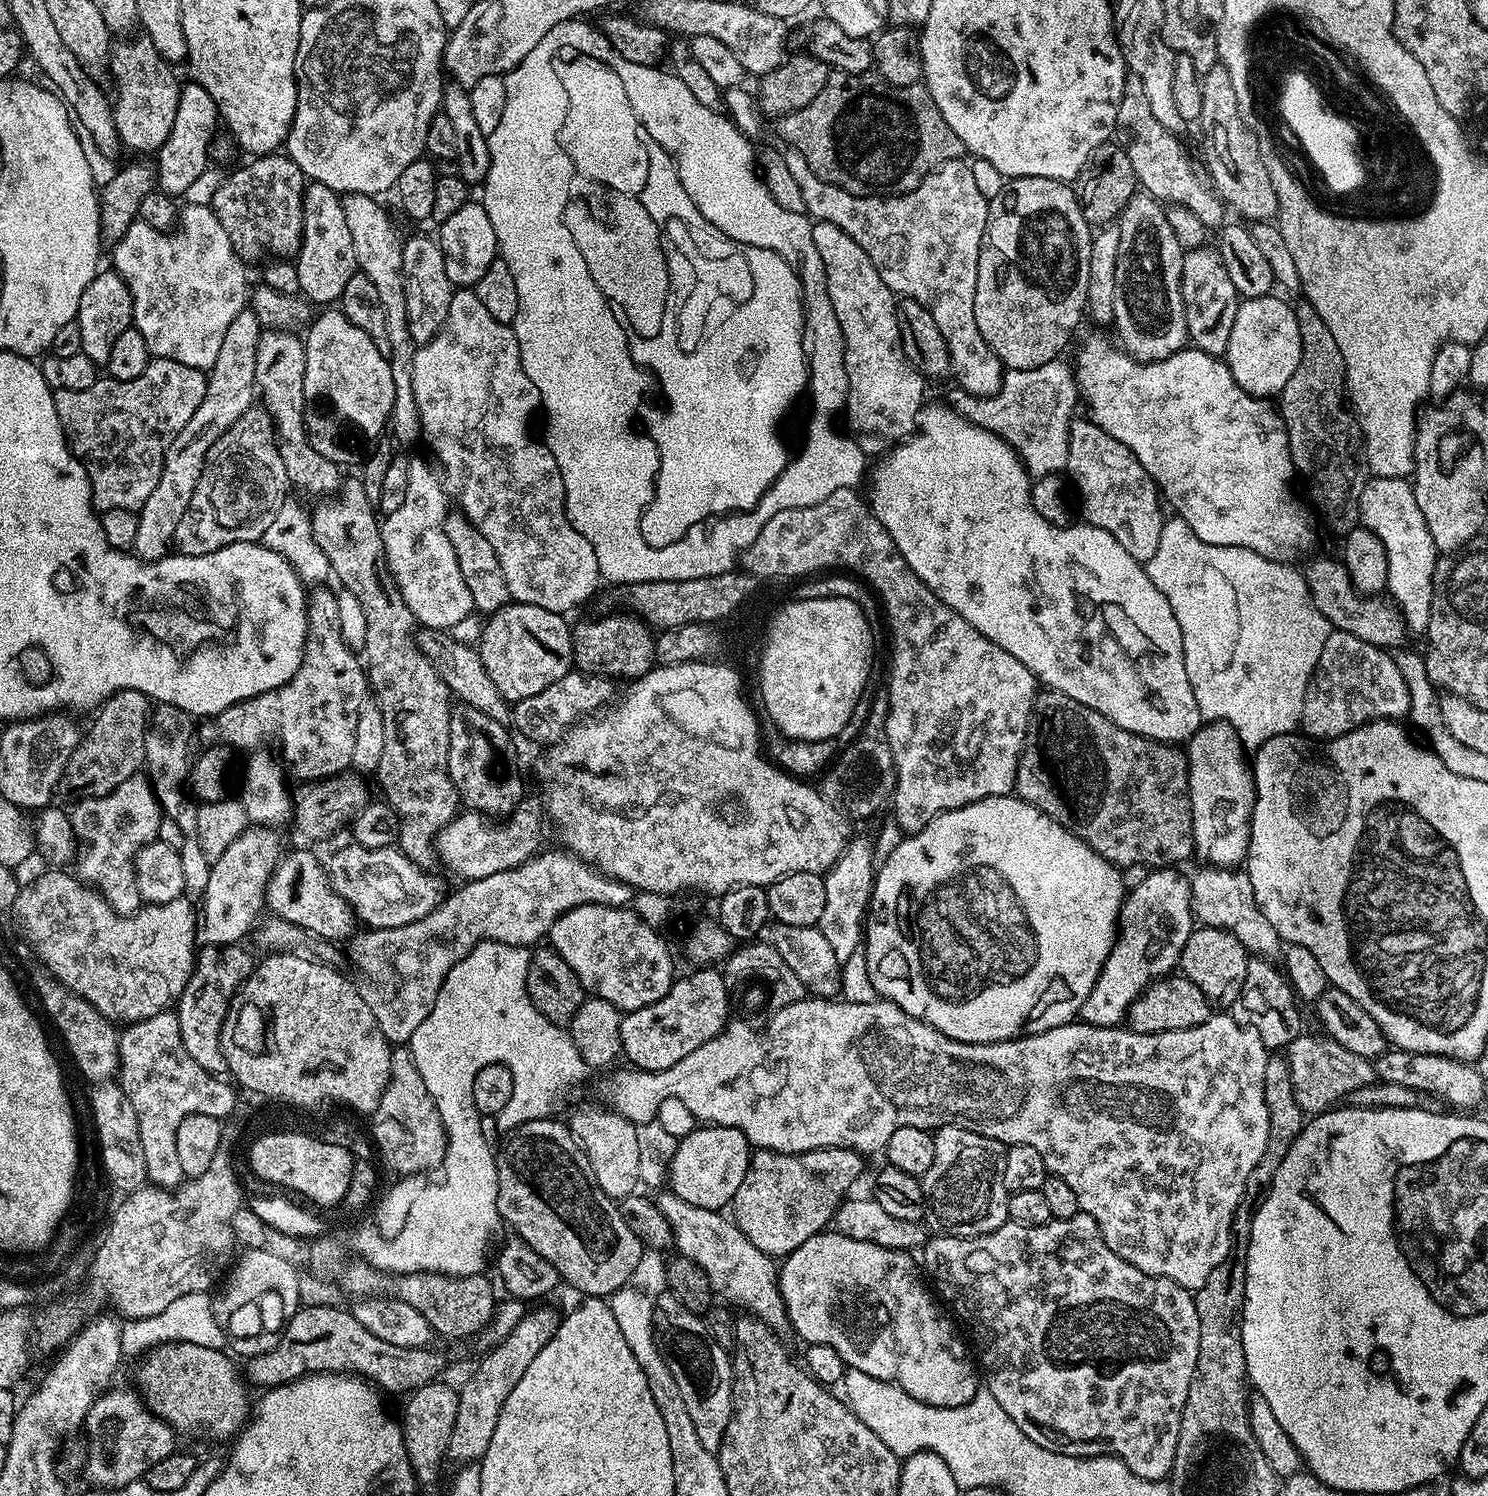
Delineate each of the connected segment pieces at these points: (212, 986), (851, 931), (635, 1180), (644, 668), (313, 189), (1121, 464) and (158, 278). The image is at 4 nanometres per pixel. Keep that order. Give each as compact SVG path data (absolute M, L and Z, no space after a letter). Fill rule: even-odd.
M204 946L199 949L194 960L194 966L199 968L200 972L191 969L188 979L183 981L184 989L174 1005L174 1011L178 1018L178 1030L182 1030L182 1046L186 1054L190 1054L190 1058L194 1058L194 1062L198 1062L202 1070L220 1074L226 1068L220 1037L224 1031L224 1018L228 1015L230 1003L224 996L232 999L228 994L228 988L233 986L232 980L220 980L220 976L212 976L212 972L208 972L208 964L212 964L212 960L208 960L208 949Z
M853 835L848 845L842 850L842 854L832 863L831 868L823 873L824 889L826 890L826 907L822 910L822 918L819 922L820 933L830 942L830 950L836 955L837 961L843 962L856 947L862 944L862 929L865 927L865 915L868 911L868 903L872 896L872 885L877 873L874 868L874 854L872 853L873 841L864 836Z
M607 1106L580 1108L572 1117L567 1117L566 1123L587 1154L590 1166L594 1170L594 1178L606 1195L620 1202L641 1187L638 1174L640 1134L637 1125L622 1118Z
M600 616L597 620L580 620L572 628L573 649L584 651L584 660L593 673L609 678L639 678L654 667L654 632L639 616Z
M312 182L304 189L304 233L300 250L294 257L294 267L303 298L316 306L335 305L342 290L346 290L346 282L350 282L358 270L340 199L341 193L330 190L330 186Z
M1073 419L1072 425L1068 427L1066 469L1084 499L1083 519L1095 528L1110 533L1118 546L1130 554L1130 558L1147 562L1154 558L1154 550L1158 550L1158 538L1162 538L1164 529L1166 512L1162 507L1161 493L1150 474L1142 470L1142 462L1134 458L1126 445L1118 442L1118 438L1110 438L1110 434L1093 424L1091 419L1083 419Z
M185 203L182 208L178 212L178 218L184 222L184 228L176 224L171 230L164 230L160 236L156 236L160 228L155 223L148 222L144 228L144 236L140 236L140 228L135 228L133 224L128 227L122 239L116 241L111 249L111 252L113 251L111 267L124 279L128 276L128 256L132 256L132 276L144 276L144 280L125 280L125 282L127 287L129 284L144 284L144 292L140 292L140 288L129 288L129 290L130 294L136 292L136 298L132 301L132 323L142 334L142 338L146 338L149 353L162 360L173 360L182 362L191 368L208 370L211 369L214 358L218 358L218 350L222 346L222 338L226 338L226 330L230 327L230 322L234 322L234 318L238 318L238 314L249 303L250 283L248 284L248 276L244 273L245 261L241 260L240 253L234 250L234 246L230 242L230 234L226 234L226 230L222 230L222 222L218 222L211 207ZM148 240L160 240L160 252L156 252L156 244L148 244Z

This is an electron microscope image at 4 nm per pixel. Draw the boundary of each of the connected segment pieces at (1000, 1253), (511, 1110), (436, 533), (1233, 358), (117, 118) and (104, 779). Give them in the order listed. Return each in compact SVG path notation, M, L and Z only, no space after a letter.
M1078 1211L1074 1217L1065 1220L1051 1219L1048 1223L1033 1228L1009 1222L1003 1224L998 1230L981 1236L936 1234L933 1237L933 1240L931 1237L922 1248L922 1253L924 1252L923 1271L934 1288L934 1283L936 1283L935 1291L939 1299L945 1305L948 1303L968 1323L968 1328L972 1331L977 1346L980 1347L978 1364L982 1369L983 1379L984 1376L988 1379L986 1390L994 1394L994 1398L998 1398L998 1406L1002 1406L1002 1410L1010 1414L1010 1418L1020 1427L1022 1434L1033 1438L1053 1436L1056 1439L1055 1451L1067 1456L1115 1456L1133 1474L1143 1480L1165 1479L1172 1471L1182 1426L1182 1410L1186 1406L1190 1378L1194 1378L1194 1366L1198 1366L1200 1323L1195 1295L1172 1280L1161 1276L1151 1276L1130 1266L1130 1262L1126 1262L1118 1254L1114 1254L1110 1246L1106 1246L1094 1218L1090 1218L1082 1211Z
M485 940L476 944L446 974L442 986L438 990L438 998L422 1026L414 1030L410 1041L414 1064L437 1107L444 1127L447 1148L442 1153L442 1163L449 1170L463 1172L470 1176L484 1178L489 1175L490 1168L484 1164L476 1165L476 1144L472 1140L464 1140L464 1135L476 1136L480 1132L481 1117L478 1115L471 1097L471 1086L478 1070L491 1063L502 1063L513 1075L513 1098L494 1122L500 1128L511 1130L531 1120L547 1120L553 1115L556 1103L563 1098L564 1092L571 1090L590 1075L588 1064L572 1045L572 1037L561 1025L551 1024L543 1014L530 1002L530 994L526 990L526 974L528 973L529 949L499 944L496 940Z
M410 463L410 486L406 486L406 497L402 506L381 521L380 537L384 544L385 565L394 585L402 594L413 619L425 629L449 631L467 616L473 615L470 591L462 580L458 558L445 530L445 518L450 506L444 493L440 492L440 480L424 464Z
M1276 294L1243 299L1237 303L1233 322L1224 355L1231 376L1249 396L1260 399L1277 397L1301 368L1301 330L1295 307Z
M124 38L120 45L113 47L110 52L110 73L112 72L112 80L116 83L116 100L111 101L112 117L116 123L116 129L120 135L121 145L125 149L133 148L136 152L149 152L149 154L155 154L159 152L161 146L166 142L166 138L170 138L170 126L174 126L174 114L178 114L178 102L180 101L180 90L182 87L181 81L176 81L176 76L172 73L173 65L169 61L165 60L161 56L159 50L152 45L152 41L147 38L141 38L141 40L128 40L132 38Z
M122 690L109 696L103 704L99 705L96 717L92 725L86 728L81 735L80 745L70 754L70 760L66 762L66 768L60 778L59 795L65 796L68 802L77 800L89 800L95 796L110 794L126 778L137 775L145 767L144 747L146 746L146 734L148 732L148 717L150 715L150 701L138 690Z

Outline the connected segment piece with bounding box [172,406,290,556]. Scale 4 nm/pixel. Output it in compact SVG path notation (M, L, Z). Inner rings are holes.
M253 406L218 438L204 459L204 473L196 487L196 497L178 522L172 539L181 556L201 556L238 542L260 542L289 499L290 485L282 454L276 445L272 415L263 406ZM212 520L213 528L208 528Z

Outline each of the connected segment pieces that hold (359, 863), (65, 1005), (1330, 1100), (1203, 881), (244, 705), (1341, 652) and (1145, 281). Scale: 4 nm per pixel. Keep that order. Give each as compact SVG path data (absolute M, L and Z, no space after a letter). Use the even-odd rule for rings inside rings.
M359 846L340 848L326 860L328 881L343 900L352 907L352 914L368 928L406 926L432 911L442 899L440 884L425 869L413 864L399 847L366 849Z
M37 970L32 980L36 983L40 1004L44 1007L45 1014L52 1019L53 1026L60 1031L77 1070L86 1079L92 1080L91 1082L111 1081L120 1070L120 1038L117 1025L107 1020L97 1008L90 1006L86 998L74 994L65 984L54 979L49 972Z
M1327 1035L1295 1036L1286 1049L1286 1059L1290 1068L1290 1082L1294 1090L1294 1098L1305 1114L1327 1112L1339 1105L1343 1098L1351 1097L1353 1092L1364 1088L1376 1080L1376 1069L1373 1061L1362 1058L1358 1054L1350 1054L1346 1046L1329 1040Z
M1200 866L1200 869L1193 876L1190 876L1190 887L1192 889L1192 915L1203 927L1221 928L1234 934L1234 938L1238 938L1238 942L1242 942L1242 946L1253 957L1275 961L1281 955L1282 941L1280 936L1274 930L1274 926L1270 926L1266 914L1262 914L1262 910L1256 905L1254 886L1250 886L1247 871L1241 870L1239 867Z
M317 587L309 595L307 640L294 678L272 691L240 700L207 719L201 728L199 725L199 739L201 736L206 744L244 752L270 744L266 742L278 742L289 773L304 782L339 775L351 765L357 710L368 696L367 671L341 636L336 592L326 589Z
M1329 631L1302 702L1299 731L1304 731L1308 735L1305 737L1313 741L1327 742L1361 728L1369 720L1403 721L1403 716L1405 719L1410 713L1410 690L1406 690L1406 682L1395 659L1388 655L1385 649L1362 642L1362 638L1354 638L1354 634ZM1364 668L1368 668L1365 676ZM1364 684L1368 687L1365 692Z
M1132 196L1120 211L1118 223L1122 242L1118 242L1112 324L1129 356L1145 362L1165 360L1189 343L1180 289L1185 249L1180 247L1174 230L1170 230L1165 205L1154 196Z

